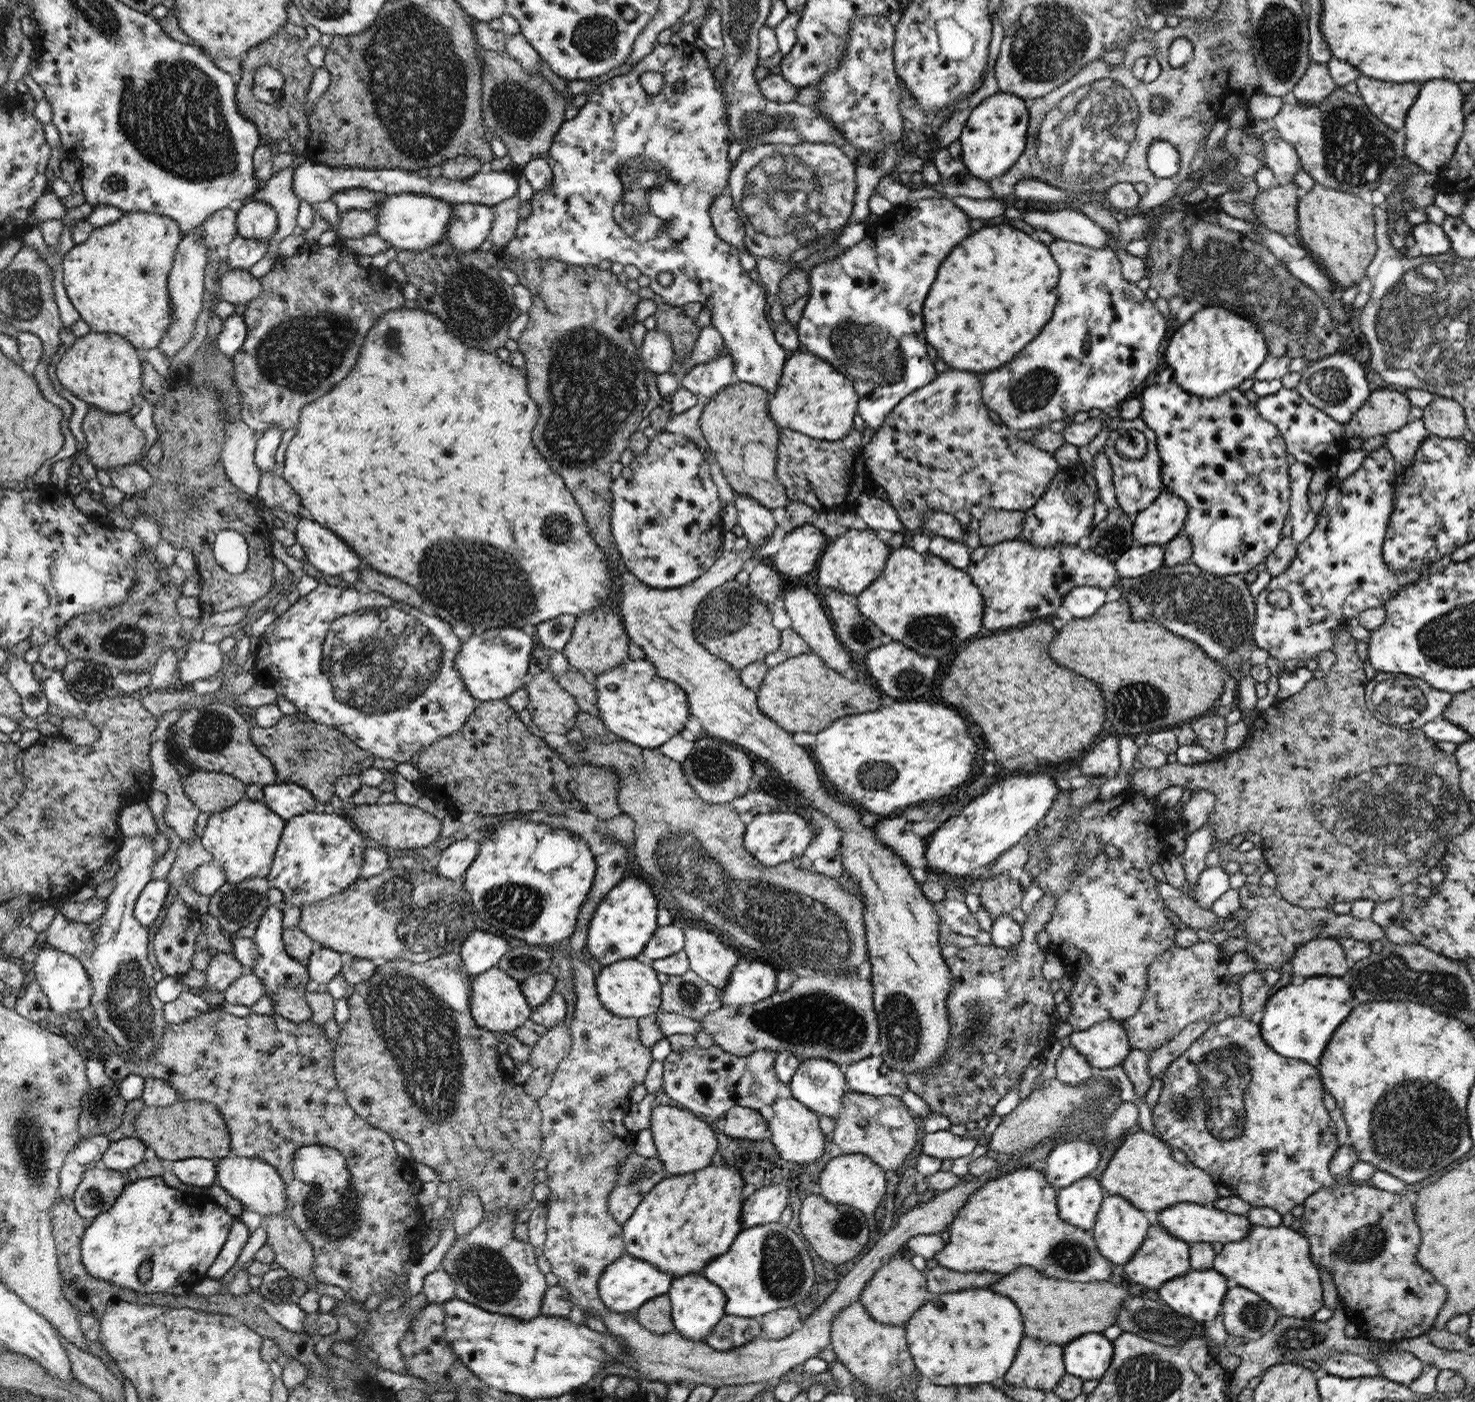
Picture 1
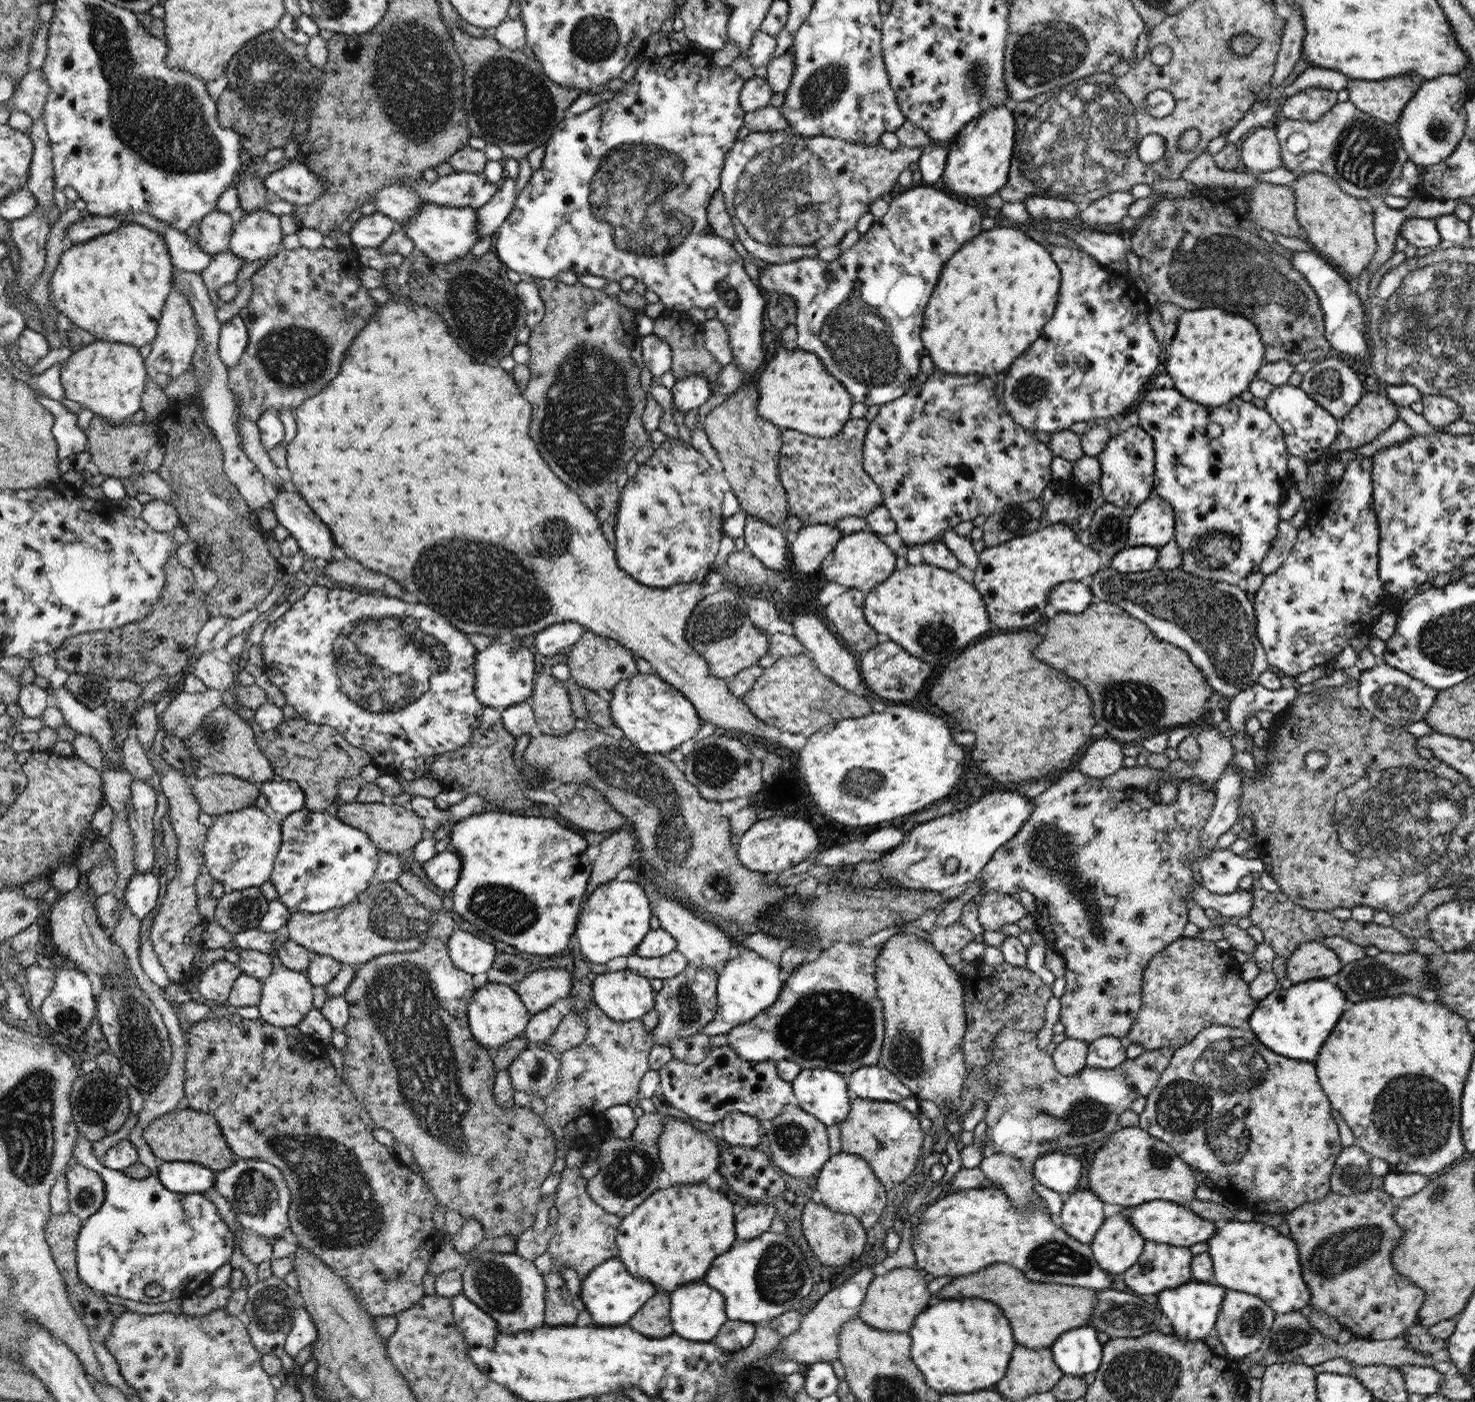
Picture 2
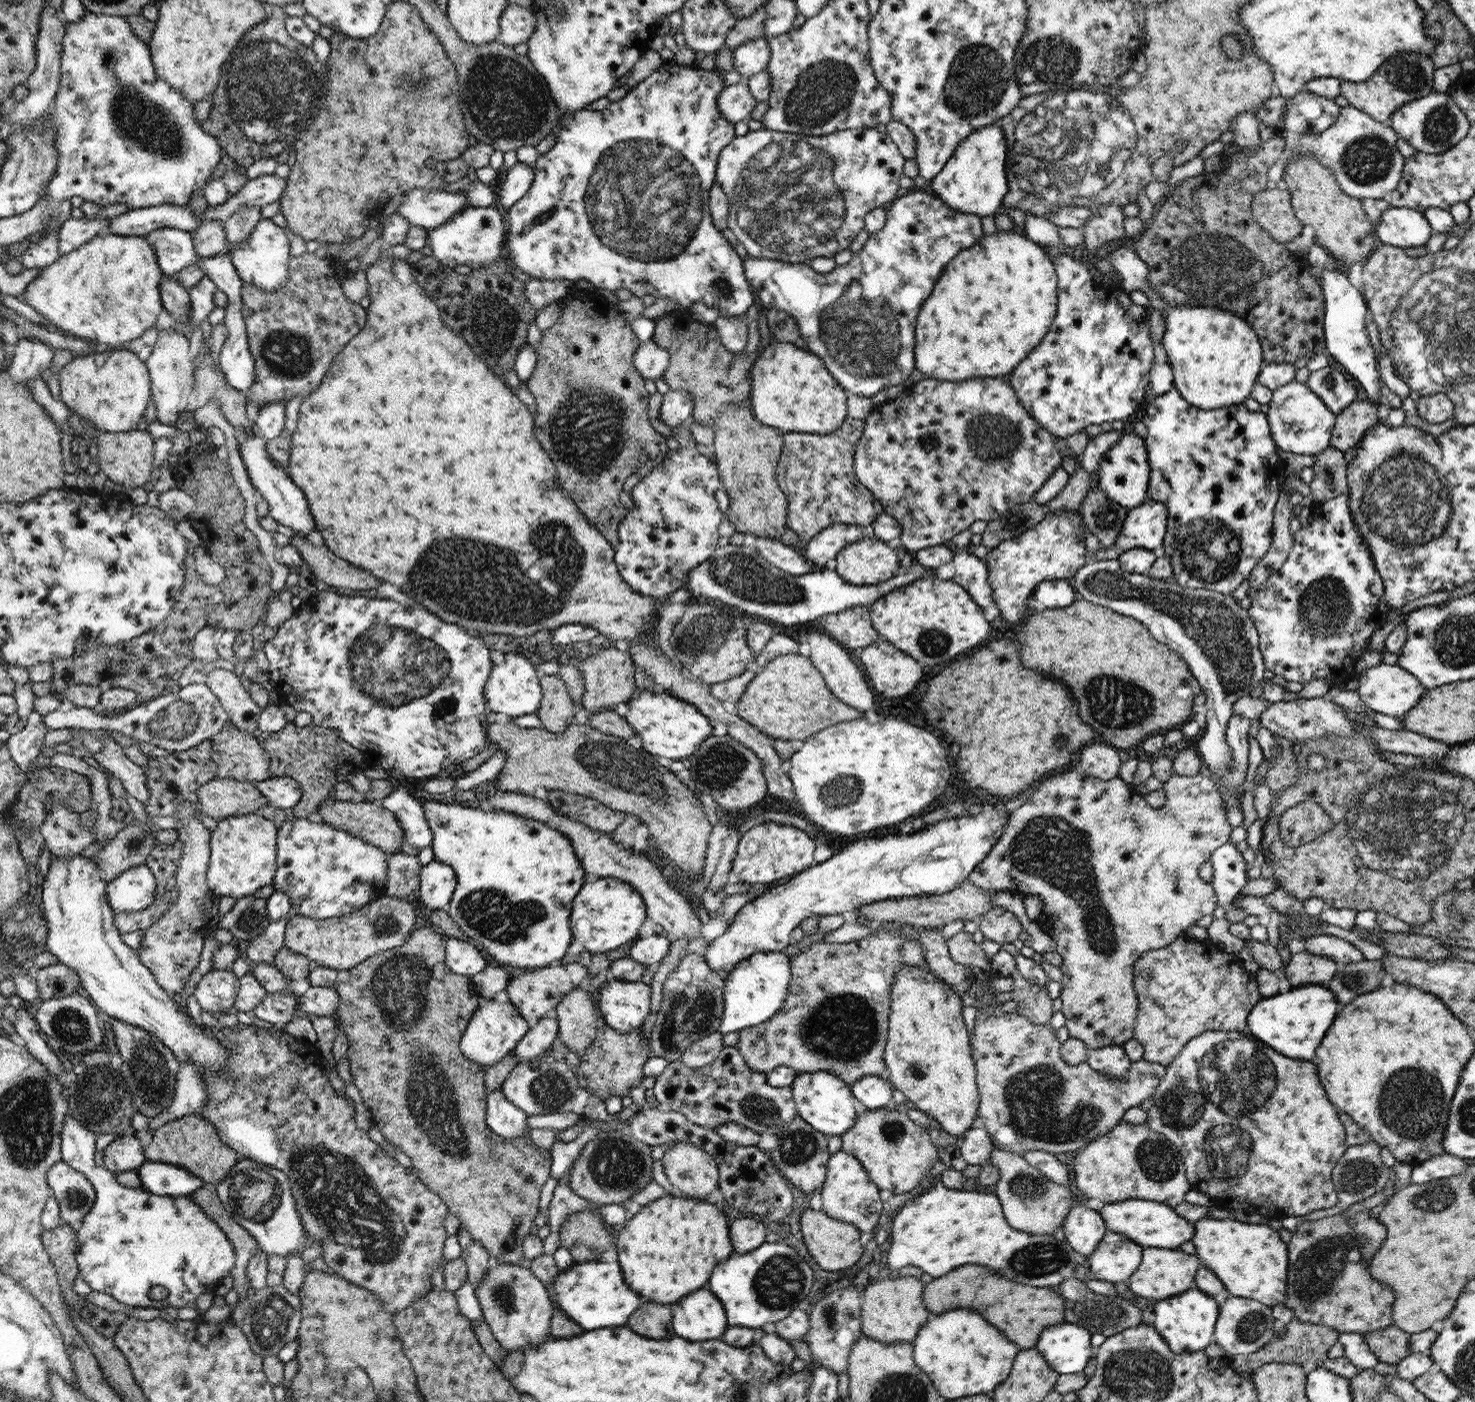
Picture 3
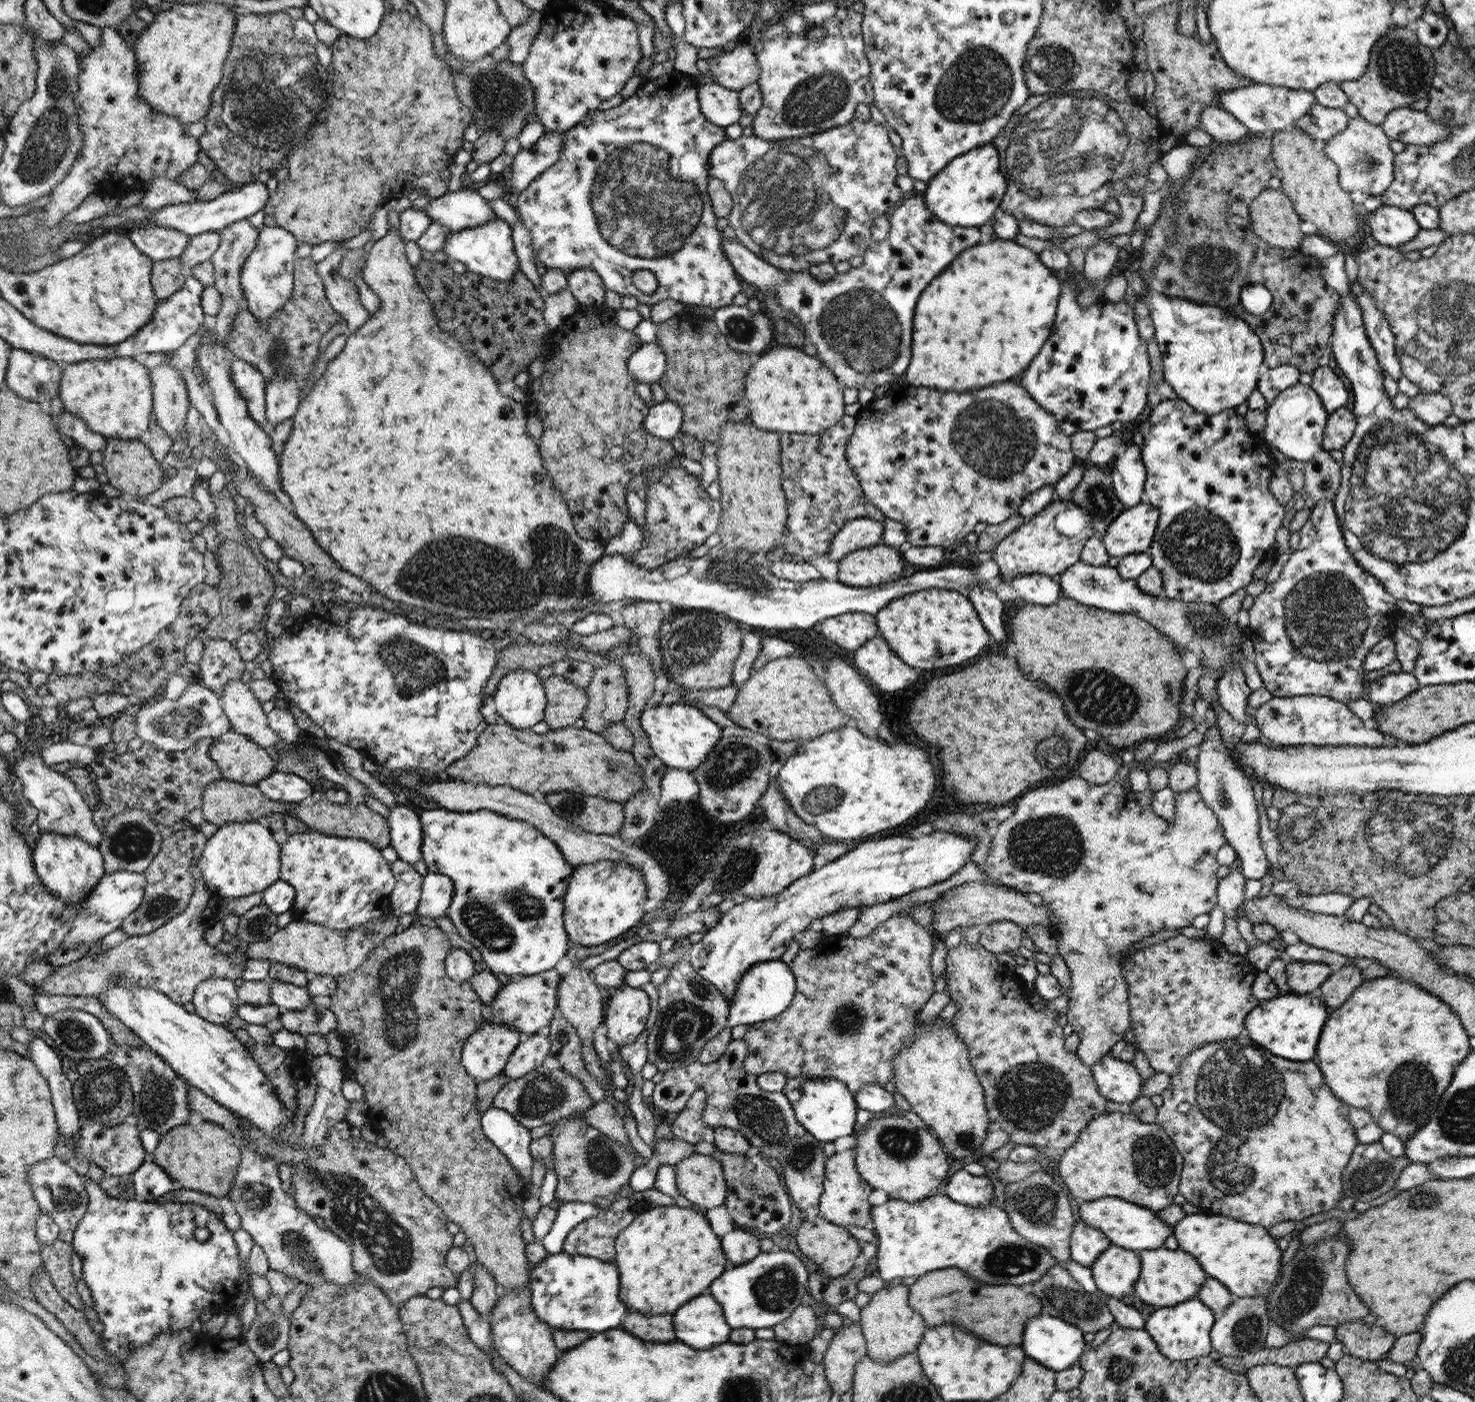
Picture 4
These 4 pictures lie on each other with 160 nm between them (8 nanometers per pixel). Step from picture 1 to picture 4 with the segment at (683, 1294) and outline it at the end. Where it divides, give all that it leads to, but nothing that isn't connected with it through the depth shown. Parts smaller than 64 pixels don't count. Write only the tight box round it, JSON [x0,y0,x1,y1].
[674,1296,731,1350]

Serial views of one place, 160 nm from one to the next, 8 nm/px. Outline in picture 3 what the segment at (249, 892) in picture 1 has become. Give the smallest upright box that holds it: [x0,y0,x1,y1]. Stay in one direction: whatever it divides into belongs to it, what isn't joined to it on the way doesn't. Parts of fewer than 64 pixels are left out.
[219,895,269,941]

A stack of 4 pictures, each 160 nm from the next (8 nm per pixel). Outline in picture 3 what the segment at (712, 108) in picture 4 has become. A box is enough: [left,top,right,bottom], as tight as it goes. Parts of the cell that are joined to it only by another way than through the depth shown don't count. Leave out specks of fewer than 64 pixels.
[718,81,757,122]

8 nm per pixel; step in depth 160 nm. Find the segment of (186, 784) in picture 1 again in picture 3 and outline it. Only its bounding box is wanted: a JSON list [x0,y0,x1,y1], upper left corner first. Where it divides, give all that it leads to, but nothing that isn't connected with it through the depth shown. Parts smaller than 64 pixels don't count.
[198,776,266,822]

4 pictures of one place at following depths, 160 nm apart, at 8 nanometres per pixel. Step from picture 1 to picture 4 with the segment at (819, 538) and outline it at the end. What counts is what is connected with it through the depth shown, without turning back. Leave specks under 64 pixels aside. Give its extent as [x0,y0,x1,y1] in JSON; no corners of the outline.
[826,519,884,561]

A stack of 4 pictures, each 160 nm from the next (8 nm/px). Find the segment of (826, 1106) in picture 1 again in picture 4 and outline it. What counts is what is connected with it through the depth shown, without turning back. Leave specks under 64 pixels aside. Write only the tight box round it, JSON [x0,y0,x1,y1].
[782,1074,857,1142]

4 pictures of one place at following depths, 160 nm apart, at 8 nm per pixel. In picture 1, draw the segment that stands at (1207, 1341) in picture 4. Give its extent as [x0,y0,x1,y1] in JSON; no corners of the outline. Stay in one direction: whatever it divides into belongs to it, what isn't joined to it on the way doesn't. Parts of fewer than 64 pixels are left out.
[1153,1268,1231,1326]

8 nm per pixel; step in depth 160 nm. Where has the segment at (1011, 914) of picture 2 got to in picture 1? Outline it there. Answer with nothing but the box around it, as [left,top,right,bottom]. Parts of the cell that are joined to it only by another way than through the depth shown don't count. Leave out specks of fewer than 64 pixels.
[978,874,1026,922]

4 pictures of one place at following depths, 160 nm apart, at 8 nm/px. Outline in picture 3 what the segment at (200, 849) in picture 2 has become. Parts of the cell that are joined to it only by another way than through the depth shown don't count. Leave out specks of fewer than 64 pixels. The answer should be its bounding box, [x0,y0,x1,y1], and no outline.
[137,799,211,994]

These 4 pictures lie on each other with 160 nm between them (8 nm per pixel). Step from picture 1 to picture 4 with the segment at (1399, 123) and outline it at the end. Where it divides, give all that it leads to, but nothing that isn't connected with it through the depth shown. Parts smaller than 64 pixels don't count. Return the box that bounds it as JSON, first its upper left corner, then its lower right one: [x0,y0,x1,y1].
[1339,26,1436,125]

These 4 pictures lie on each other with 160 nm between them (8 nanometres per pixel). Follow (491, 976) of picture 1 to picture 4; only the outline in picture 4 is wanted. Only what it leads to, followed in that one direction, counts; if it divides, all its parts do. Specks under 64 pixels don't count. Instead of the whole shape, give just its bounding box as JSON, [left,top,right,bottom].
[462,1020,524,1081]

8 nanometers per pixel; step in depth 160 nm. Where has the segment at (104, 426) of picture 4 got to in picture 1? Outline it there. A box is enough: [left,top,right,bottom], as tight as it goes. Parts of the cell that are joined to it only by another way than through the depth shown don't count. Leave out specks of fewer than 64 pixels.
[56,331,143,415]

